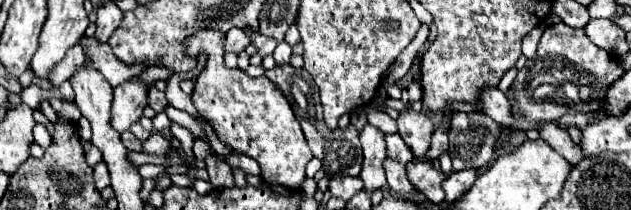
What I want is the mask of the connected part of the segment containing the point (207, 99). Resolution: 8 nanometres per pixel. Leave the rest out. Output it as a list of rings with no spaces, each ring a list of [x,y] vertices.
[[[201,28],[183,42],[183,50],[189,58],[199,60],[199,54],[207,56],[205,68],[199,72],[191,94],[197,112],[211,124],[217,138],[231,146],[235,154],[245,154],[259,162],[263,182],[297,190],[305,180],[305,166],[313,154],[287,98],[267,76],[251,78],[243,70],[227,68],[223,62],[223,46],[225,32],[215,28]]]

